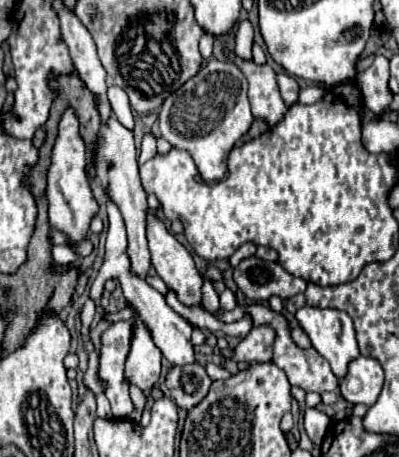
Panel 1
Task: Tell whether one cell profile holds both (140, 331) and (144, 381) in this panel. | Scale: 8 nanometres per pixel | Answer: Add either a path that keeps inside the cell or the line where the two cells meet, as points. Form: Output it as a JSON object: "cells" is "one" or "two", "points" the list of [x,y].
{"cells":"one","points":[[141,356]]}

